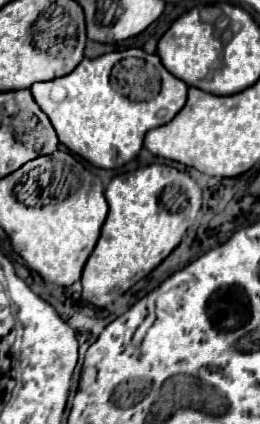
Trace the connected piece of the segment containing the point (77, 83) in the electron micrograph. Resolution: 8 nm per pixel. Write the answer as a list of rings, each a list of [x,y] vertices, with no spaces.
[[[106,53],[96,59],[84,59],[70,75],[34,83],[30,87],[38,107],[52,121],[60,143],[100,169],[116,169],[132,161],[142,149],[146,131],[172,121],[172,117],[184,107],[188,93],[188,85],[168,73],[156,55],[144,57],[144,61],[154,61],[154,69],[158,69],[158,95],[142,103],[120,95],[110,81],[110,73],[118,63],[116,55],[118,53]]]

